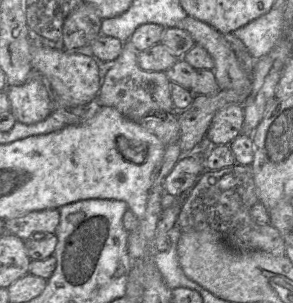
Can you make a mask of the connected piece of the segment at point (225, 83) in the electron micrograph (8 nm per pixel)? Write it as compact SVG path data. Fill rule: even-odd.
M187 16L179 28L188 32L195 43L212 57L215 65L214 74L220 90L251 86L252 91L251 75L242 71L236 53L227 45L223 34L191 16Z

